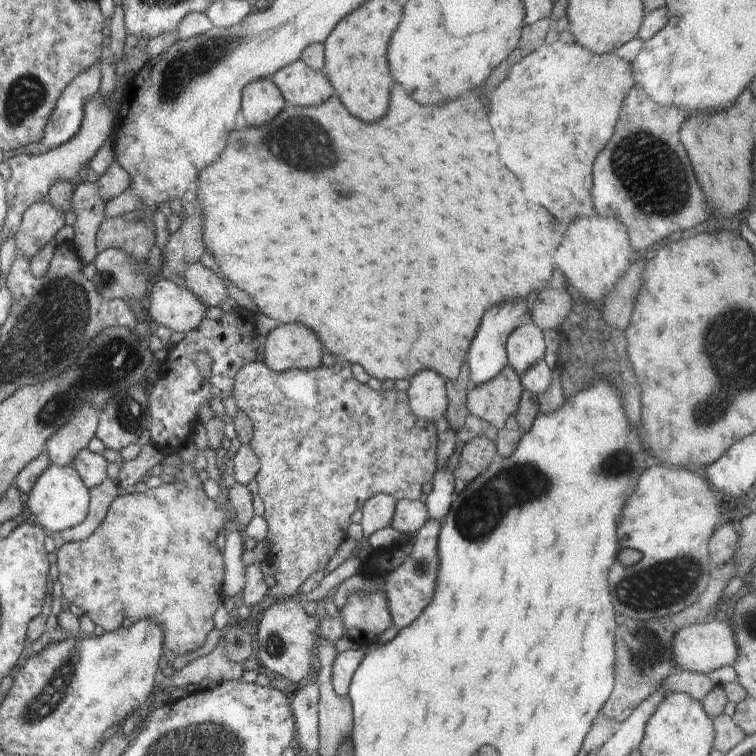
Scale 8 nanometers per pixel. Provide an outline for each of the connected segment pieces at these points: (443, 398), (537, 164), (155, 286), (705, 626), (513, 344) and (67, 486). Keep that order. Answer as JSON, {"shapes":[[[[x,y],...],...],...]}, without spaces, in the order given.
{"shapes":[[[[430,369],[418,371],[410,378],[407,391],[411,411],[420,419],[434,422],[447,411],[447,390],[445,381]]],[[[543,40],[540,42],[538,48],[534,49],[530,54],[527,54],[524,58],[521,58],[510,69],[508,78],[496,88],[496,92],[492,94],[490,98],[490,104],[492,104],[492,112],[490,112],[490,126],[494,130],[494,140],[498,144],[498,150],[502,152],[504,150],[504,162],[510,166],[510,170],[522,180],[534,180],[532,184],[522,184],[522,190],[526,192],[526,198],[536,202],[536,204],[542,204],[546,210],[550,210],[550,214],[558,220],[558,222],[572,222],[576,216],[592,216],[594,214],[594,208],[592,208],[592,198],[590,198],[590,188],[592,188],[592,162],[594,158],[604,150],[604,146],[608,144],[610,136],[614,134],[614,126],[616,126],[616,120],[620,116],[620,108],[622,108],[622,100],[626,98],[626,95],[634,87],[635,80],[633,77],[633,68],[631,63],[621,59],[616,53],[607,53],[599,55],[585,49],[578,43],[565,43],[554,42],[547,45]]],[[[160,277],[150,285],[146,307],[154,322],[180,334],[198,328],[207,309],[191,289]]],[[[723,613],[706,623],[682,627],[674,635],[672,646],[674,668],[693,673],[708,674],[722,666],[733,666],[738,652],[733,630]]],[[[532,322],[512,331],[505,344],[508,364],[521,376],[545,358],[543,332]]],[[[50,464],[36,479],[32,490],[25,498],[25,513],[36,518],[37,522],[50,532],[64,532],[80,524],[87,515],[89,488],[82,482],[72,467]]]]}

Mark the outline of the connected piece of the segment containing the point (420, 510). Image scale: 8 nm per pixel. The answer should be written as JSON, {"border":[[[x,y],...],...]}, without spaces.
{"border":[[[400,499],[395,504],[391,525],[403,535],[416,534],[428,519],[429,512],[424,503],[416,499]]]}

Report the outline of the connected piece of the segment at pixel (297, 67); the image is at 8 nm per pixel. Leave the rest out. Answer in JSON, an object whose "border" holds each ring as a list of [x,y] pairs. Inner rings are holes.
{"border":[[[302,59],[282,67],[270,78],[290,106],[315,107],[335,94],[325,73],[306,66]]]}

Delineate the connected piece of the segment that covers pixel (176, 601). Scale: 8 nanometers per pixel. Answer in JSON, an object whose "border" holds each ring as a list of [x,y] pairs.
{"border":[[[190,438],[190,440],[186,442],[186,446],[180,449],[179,455],[181,464],[178,467],[180,472],[174,474],[174,482],[163,482],[160,486],[150,489],[139,487],[134,493],[118,495],[109,506],[107,515],[100,523],[100,526],[98,526],[86,540],[65,543],[56,553],[59,570],[58,578],[62,584],[62,594],[64,598],[71,604],[76,604],[76,606],[82,610],[83,614],[86,614],[86,616],[94,622],[95,626],[100,626],[100,628],[104,628],[106,633],[111,633],[117,628],[122,627],[122,622],[124,622],[126,618],[140,621],[150,619],[162,629],[165,648],[172,650],[176,655],[185,655],[187,652],[192,652],[192,650],[198,650],[198,648],[205,644],[209,632],[215,628],[213,617],[216,609],[220,606],[220,603],[223,602],[224,594],[222,586],[225,575],[225,562],[220,548],[220,535],[218,532],[223,528],[227,517],[232,518],[230,506],[225,503],[222,498],[212,500],[204,492],[204,484],[200,481],[198,472],[194,469],[193,465],[194,460],[196,460],[196,457],[201,452],[200,450],[196,450],[194,442],[196,442],[196,440]]]}

